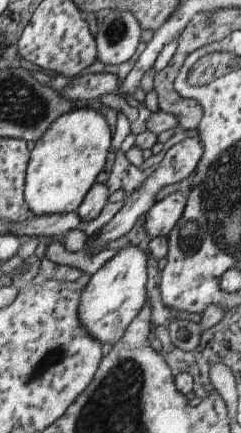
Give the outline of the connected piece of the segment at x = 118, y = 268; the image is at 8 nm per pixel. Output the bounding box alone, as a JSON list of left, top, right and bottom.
[77,243,149,346]

